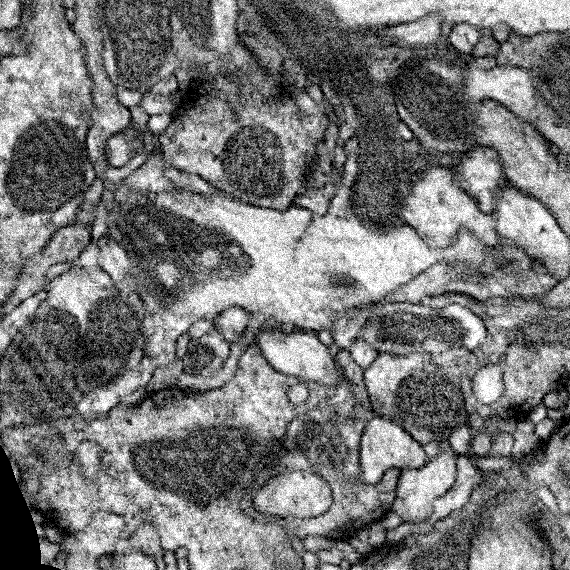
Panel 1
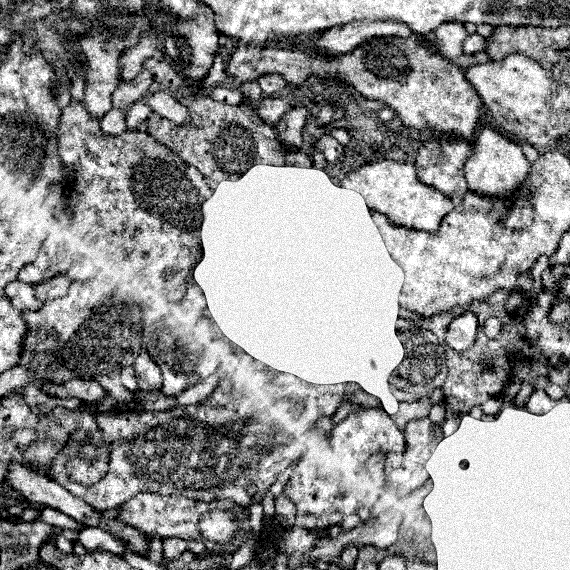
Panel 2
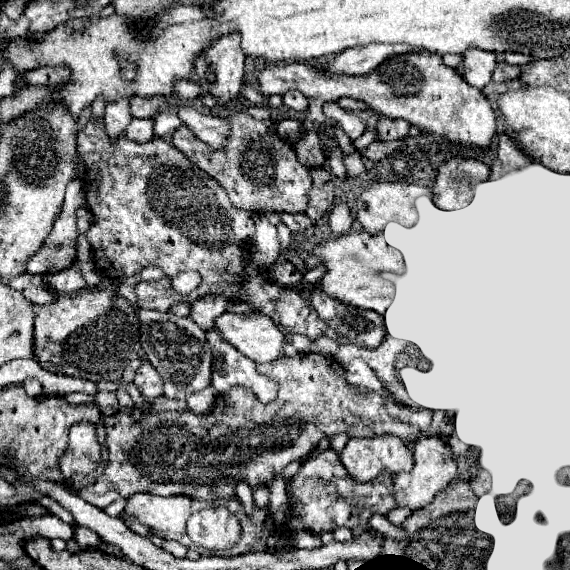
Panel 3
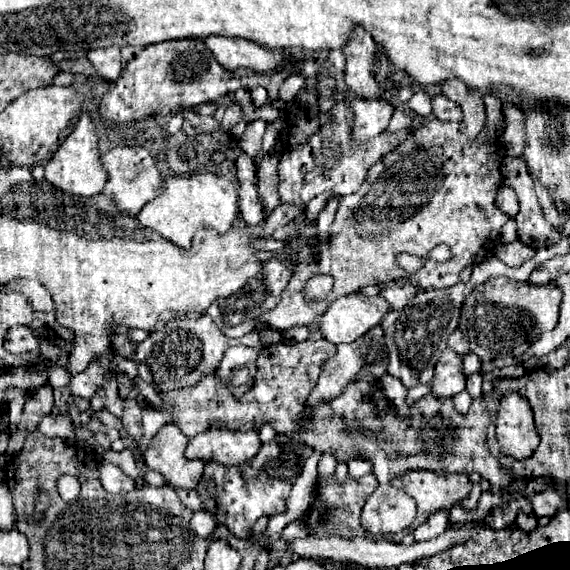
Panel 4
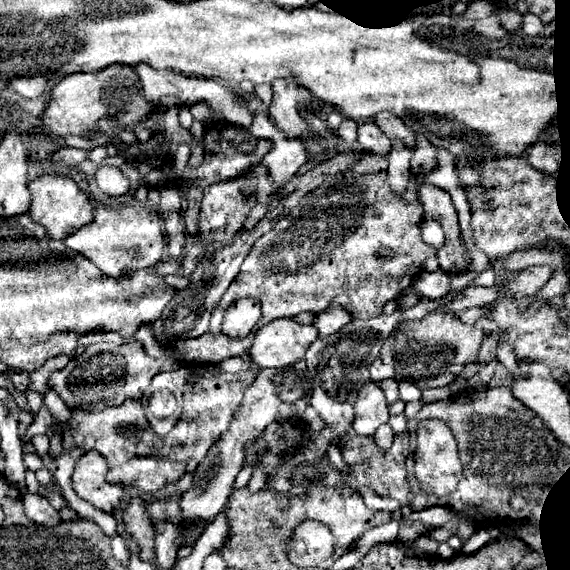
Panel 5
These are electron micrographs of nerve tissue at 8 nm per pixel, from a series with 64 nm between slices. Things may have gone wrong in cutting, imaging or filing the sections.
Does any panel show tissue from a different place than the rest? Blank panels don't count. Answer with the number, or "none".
none

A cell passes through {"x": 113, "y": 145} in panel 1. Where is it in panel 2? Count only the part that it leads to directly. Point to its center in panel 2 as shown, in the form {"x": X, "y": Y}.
{"x": 114, "y": 124}

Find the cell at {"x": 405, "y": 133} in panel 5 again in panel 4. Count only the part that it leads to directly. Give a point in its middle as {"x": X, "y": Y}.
{"x": 456, "y": 91}

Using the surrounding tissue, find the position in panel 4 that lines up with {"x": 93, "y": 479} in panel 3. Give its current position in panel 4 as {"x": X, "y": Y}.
{"x": 508, "y": 457}

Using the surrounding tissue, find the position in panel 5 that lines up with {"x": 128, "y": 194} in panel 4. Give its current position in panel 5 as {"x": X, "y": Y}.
{"x": 54, "y": 221}

